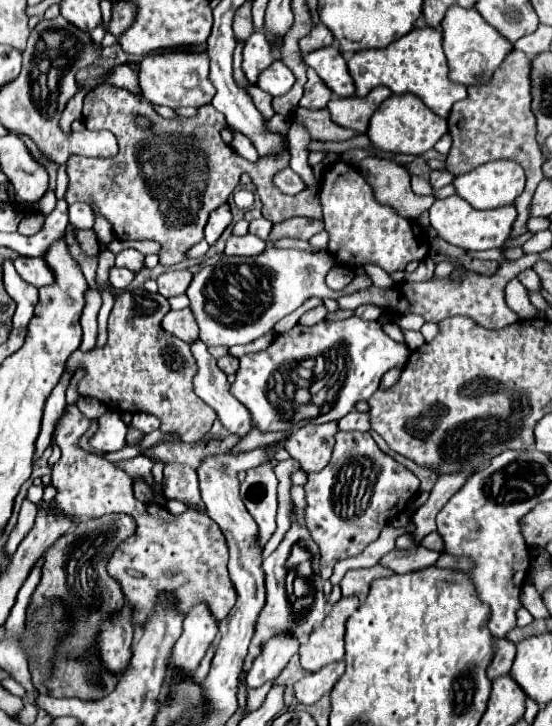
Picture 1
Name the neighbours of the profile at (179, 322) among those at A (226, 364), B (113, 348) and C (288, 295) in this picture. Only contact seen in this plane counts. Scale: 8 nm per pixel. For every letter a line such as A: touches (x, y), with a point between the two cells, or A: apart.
A: apart
B: touches (169, 332)
C: touches (196, 321)

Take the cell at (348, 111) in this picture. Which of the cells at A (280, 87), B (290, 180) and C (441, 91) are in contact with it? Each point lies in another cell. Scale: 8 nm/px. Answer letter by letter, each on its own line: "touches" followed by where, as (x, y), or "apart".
A: apart
B: apart
C: touches (372, 89)

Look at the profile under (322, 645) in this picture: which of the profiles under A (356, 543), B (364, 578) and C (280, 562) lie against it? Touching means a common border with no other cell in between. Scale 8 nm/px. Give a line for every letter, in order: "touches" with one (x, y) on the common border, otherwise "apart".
A: apart
B: touches (351, 596)
C: touches (314, 628)

